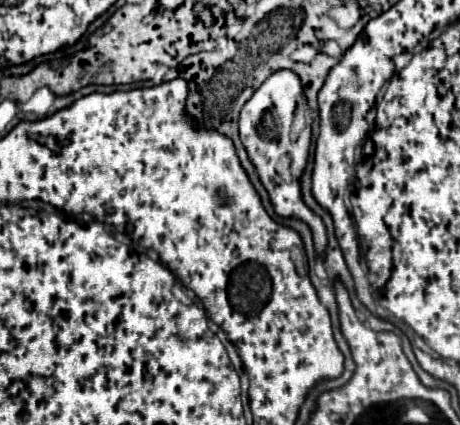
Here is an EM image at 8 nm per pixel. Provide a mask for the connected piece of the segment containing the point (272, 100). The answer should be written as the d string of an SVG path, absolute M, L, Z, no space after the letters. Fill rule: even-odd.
M278 70L274 72L242 106L240 110L240 140L256 166L260 182L270 194L274 212L284 218L298 218L306 222L312 230L316 250L326 248L326 228L320 216L316 216L304 202L300 194L298 178L306 166L308 148L310 148L310 124L312 112L306 104L304 88L296 72ZM288 160L288 164L286 164Z

